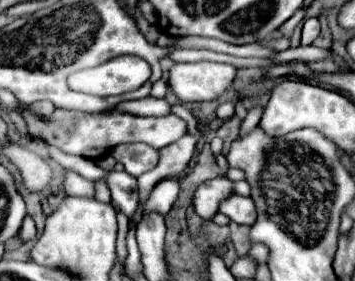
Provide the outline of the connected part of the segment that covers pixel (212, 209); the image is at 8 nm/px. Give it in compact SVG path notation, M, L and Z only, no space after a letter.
M219 177L213 181L205 181L203 185L199 185L199 189L195 191L195 197L193 197L193 205L195 205L197 215L201 219L211 221L213 215L219 211L219 203L231 195L235 195L231 179Z

